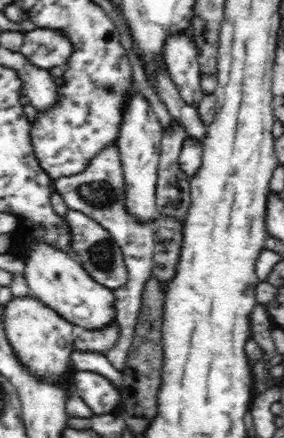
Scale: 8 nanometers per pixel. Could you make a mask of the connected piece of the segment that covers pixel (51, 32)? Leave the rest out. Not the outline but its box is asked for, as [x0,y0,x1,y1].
[20,28,75,70]

